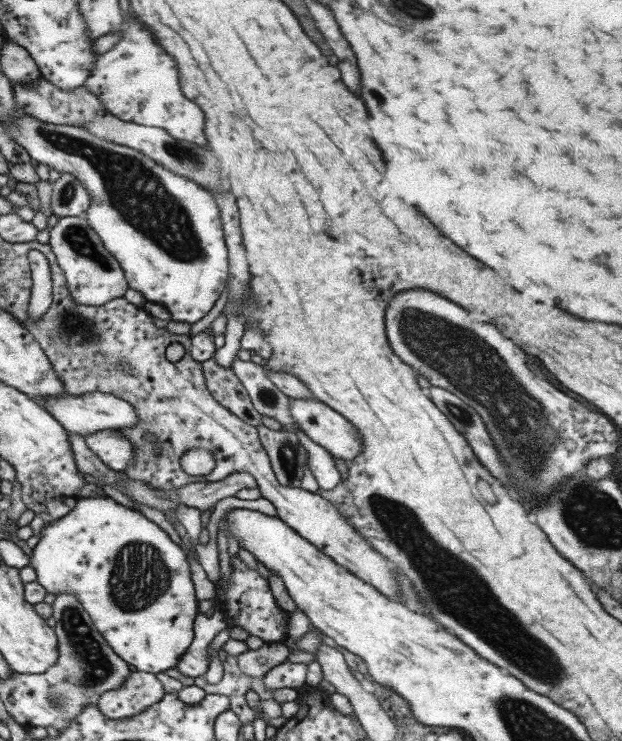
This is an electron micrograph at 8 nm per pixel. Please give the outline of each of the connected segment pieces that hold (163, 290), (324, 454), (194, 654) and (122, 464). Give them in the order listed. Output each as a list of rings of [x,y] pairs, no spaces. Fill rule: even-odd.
[[[17,106],[15,122],[1,124],[1,128],[13,142],[25,148],[31,160],[47,164],[49,170],[57,170],[59,174],[71,174],[81,182],[91,200],[83,216],[87,218],[87,224],[95,230],[95,234],[101,238],[107,252],[111,252],[115,262],[121,266],[129,288],[141,292],[147,302],[163,306],[175,322],[193,324],[213,308],[219,294],[227,286],[229,264],[227,250],[223,244],[219,212],[213,198],[203,186],[195,184],[185,176],[165,170],[155,160],[143,156],[133,148],[95,138],[75,126],[41,124],[39,120],[21,114]]]
[[[299,432],[297,438],[301,438],[301,446],[307,450],[307,468],[315,478],[319,490],[333,490],[341,482],[341,476],[333,464],[335,458],[323,446],[309,440],[303,432]]]
[[[215,608],[211,616],[197,614],[195,622],[195,636],[181,660],[177,662],[177,670],[183,676],[189,678],[199,678],[199,676],[209,676],[209,656],[207,656],[207,646],[211,646],[213,638],[227,628],[227,620],[221,608]]]
[[[105,430],[105,432],[93,432],[83,436],[85,446],[101,460],[101,464],[115,472],[125,472],[129,464],[133,462],[135,450],[133,442],[125,440],[119,430]]]

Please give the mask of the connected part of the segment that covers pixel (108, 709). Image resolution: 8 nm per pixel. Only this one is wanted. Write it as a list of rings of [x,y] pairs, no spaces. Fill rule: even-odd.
[[[131,672],[125,684],[117,690],[109,690],[101,694],[95,704],[105,718],[125,720],[129,716],[137,716],[139,712],[151,708],[165,696],[161,684],[151,672]]]

